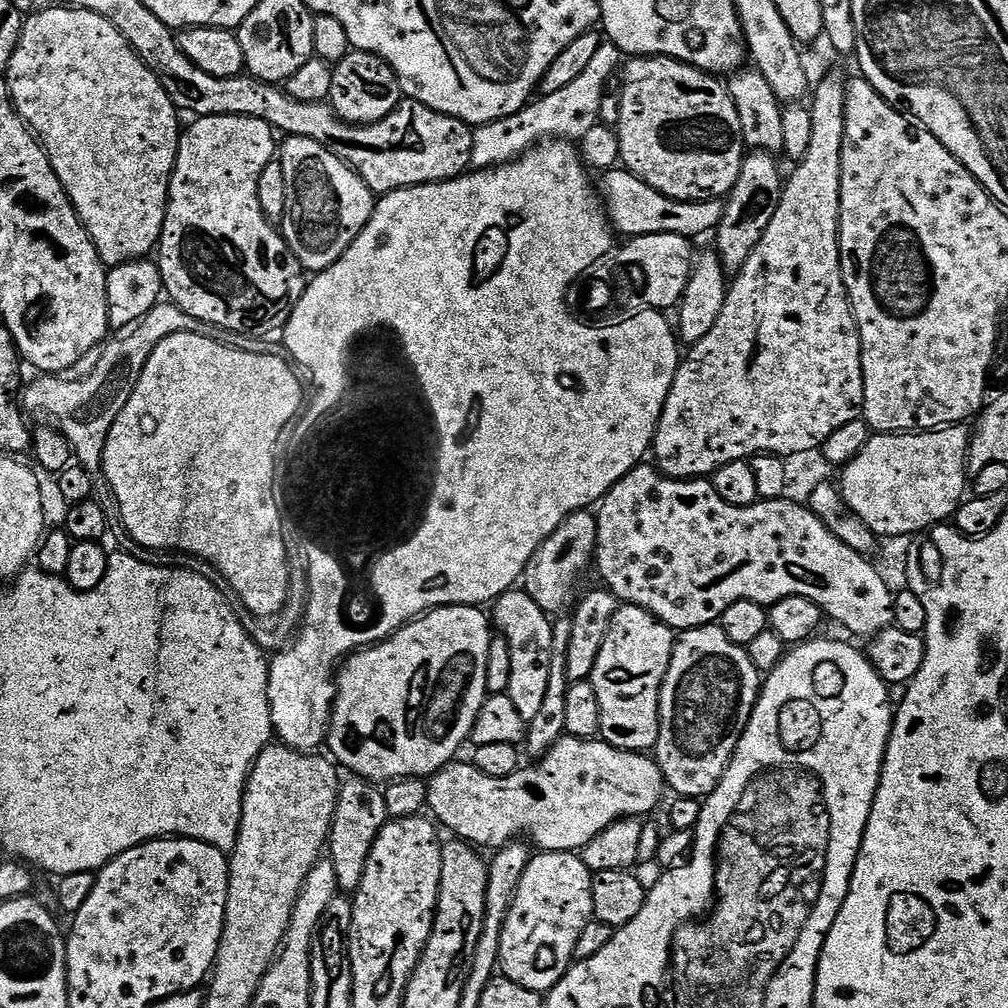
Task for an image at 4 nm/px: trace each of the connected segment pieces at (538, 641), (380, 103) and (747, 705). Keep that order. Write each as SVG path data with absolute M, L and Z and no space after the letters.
M522 590L503 592L494 601L495 608L495 627L499 635L503 636L508 643L512 659L510 686L506 695L510 698L510 702L514 702L514 707L518 710L518 714L522 714L524 720L533 720L540 713L542 702L546 698L546 689L550 683L550 666L554 652L553 617L544 612L542 606L538 606L538 602L530 598L530 594Z
M350 50L332 70L332 85L327 103L348 124L373 124L382 122L402 99L398 74L378 54Z
M719 623L707 624L701 628L685 628L677 635L674 654L670 658L670 666L666 670L664 685L660 691L660 733L658 734L658 742L654 749L654 759L658 767L662 770L664 783L671 791L672 788L676 791L675 795L677 797L695 796L697 798L707 798L716 789L718 782L723 778L724 772L728 768L729 762L732 760L732 755L736 753L736 747L746 730L746 726L750 722L756 700L760 696L761 687L762 674L754 666L754 662L750 662L747 647L742 644L730 642L730 638L726 638L726 634L721 630Z

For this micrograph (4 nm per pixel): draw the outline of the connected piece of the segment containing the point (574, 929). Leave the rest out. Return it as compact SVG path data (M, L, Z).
M540 850L529 859L502 926L498 968L506 979L526 986L526 990L547 994L567 974L574 963L578 938L594 919L593 875L574 852Z

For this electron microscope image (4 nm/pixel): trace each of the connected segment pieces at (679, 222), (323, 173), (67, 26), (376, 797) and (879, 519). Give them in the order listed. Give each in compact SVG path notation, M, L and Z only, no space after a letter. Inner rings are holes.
M617 166L603 173L602 203L615 231L624 238L646 234L678 234L689 238L715 233L723 216L725 201L719 200L675 200L654 186L646 186L634 173Z
M287 137L279 149L278 158L282 162L282 174L286 174L286 214L282 221L284 241L309 273L325 272L342 258L342 254L346 254L354 238L362 234L376 209L377 197L349 164L343 164L333 152L310 138Z
M65 6L65 8L48 8L45 12L33 11L24 21L24 29L18 42L18 50L14 50L14 58L10 58L6 69L8 92L12 103L25 124L32 129L37 140L44 146L50 166L62 182L64 193L70 198L74 210L80 215L88 236L98 250L100 260L106 266L128 264L131 260L143 260L153 255L154 249L160 243L162 226L168 209L168 187L172 181L172 171L176 168L176 156L180 153L180 138L182 135L181 117L174 102L166 94L162 82L147 68L140 55L126 42L126 38L106 18L81 8Z
M349 777L341 785L336 800L335 816L332 819L328 854L336 870L339 889L346 894L355 893L365 873L370 850L377 840L377 834L389 820L383 791L371 781L360 777Z
M964 426L937 428L930 432L902 432L899 434L869 435L864 447L847 464L838 479L842 498L848 509L856 512L858 518L877 537L912 536L923 528L932 528L943 520L951 521L959 510L966 493L966 461L970 432Z

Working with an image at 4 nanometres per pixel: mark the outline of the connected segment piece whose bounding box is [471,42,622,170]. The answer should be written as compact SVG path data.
M601 42L594 58L586 65L586 70L582 70L582 74L578 74L578 78L574 78L570 86L555 94L543 94L533 99L518 114L510 114L510 118L498 118L489 124L479 125L472 134L474 146L471 167L479 170L509 164L511 160L520 159L537 144L553 138L569 142L581 140L590 126L601 123L603 92L609 80L617 75L621 64L620 47L611 42Z

